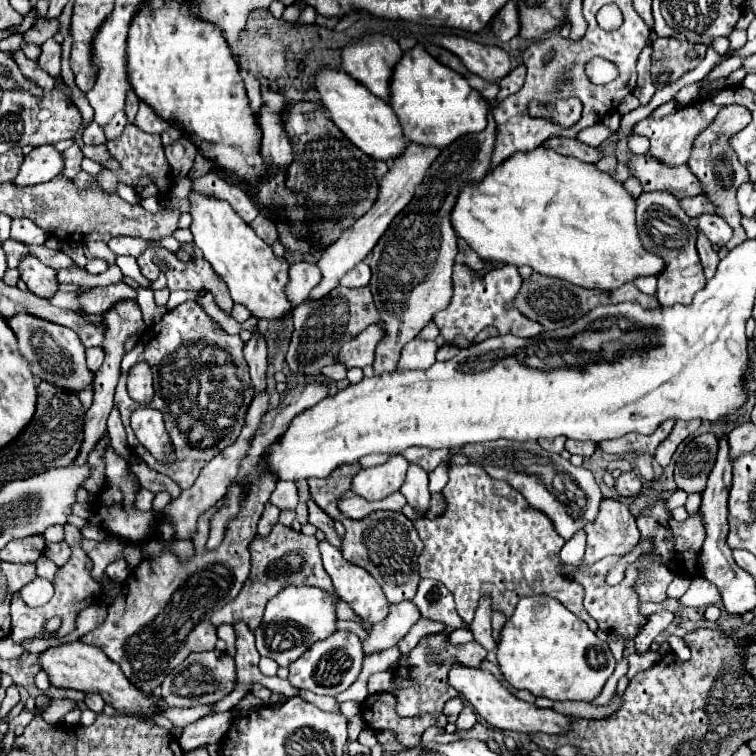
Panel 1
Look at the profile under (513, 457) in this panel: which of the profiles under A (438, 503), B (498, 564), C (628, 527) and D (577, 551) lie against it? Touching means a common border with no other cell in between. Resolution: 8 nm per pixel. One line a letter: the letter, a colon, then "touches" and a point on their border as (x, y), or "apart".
A: apart
B: touches (522, 496)
C: touches (596, 514)
D: touches (574, 534)

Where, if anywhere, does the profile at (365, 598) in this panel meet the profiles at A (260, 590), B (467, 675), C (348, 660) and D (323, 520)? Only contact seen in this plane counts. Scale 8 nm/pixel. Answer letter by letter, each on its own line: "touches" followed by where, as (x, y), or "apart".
A: touches (324, 567)
B: apart
C: apart
D: touches (332, 543)

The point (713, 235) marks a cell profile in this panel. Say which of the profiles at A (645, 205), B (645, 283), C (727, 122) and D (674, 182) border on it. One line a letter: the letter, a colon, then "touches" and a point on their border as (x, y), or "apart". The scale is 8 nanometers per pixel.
A: touches (696, 225)
B: apart
C: touches (728, 224)
D: apart

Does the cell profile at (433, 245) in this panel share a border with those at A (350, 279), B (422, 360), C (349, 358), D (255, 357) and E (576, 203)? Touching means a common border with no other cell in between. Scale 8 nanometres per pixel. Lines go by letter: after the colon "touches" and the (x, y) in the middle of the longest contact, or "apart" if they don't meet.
A: touches (370, 271)
B: touches (400, 352)
C: touches (376, 345)
D: apart
E: touches (456, 199)

